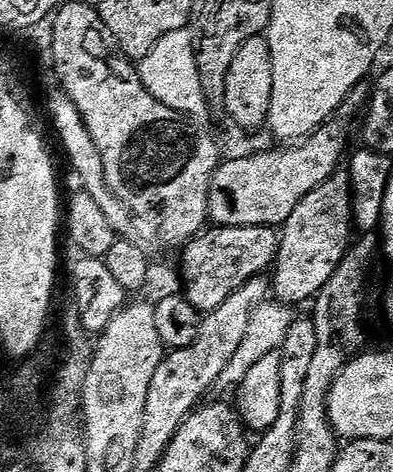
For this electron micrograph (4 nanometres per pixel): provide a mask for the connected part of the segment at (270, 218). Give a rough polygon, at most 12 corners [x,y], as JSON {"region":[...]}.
{"region":[[359,82],[320,130],[220,161],[208,219],[282,228],[340,169]]}

